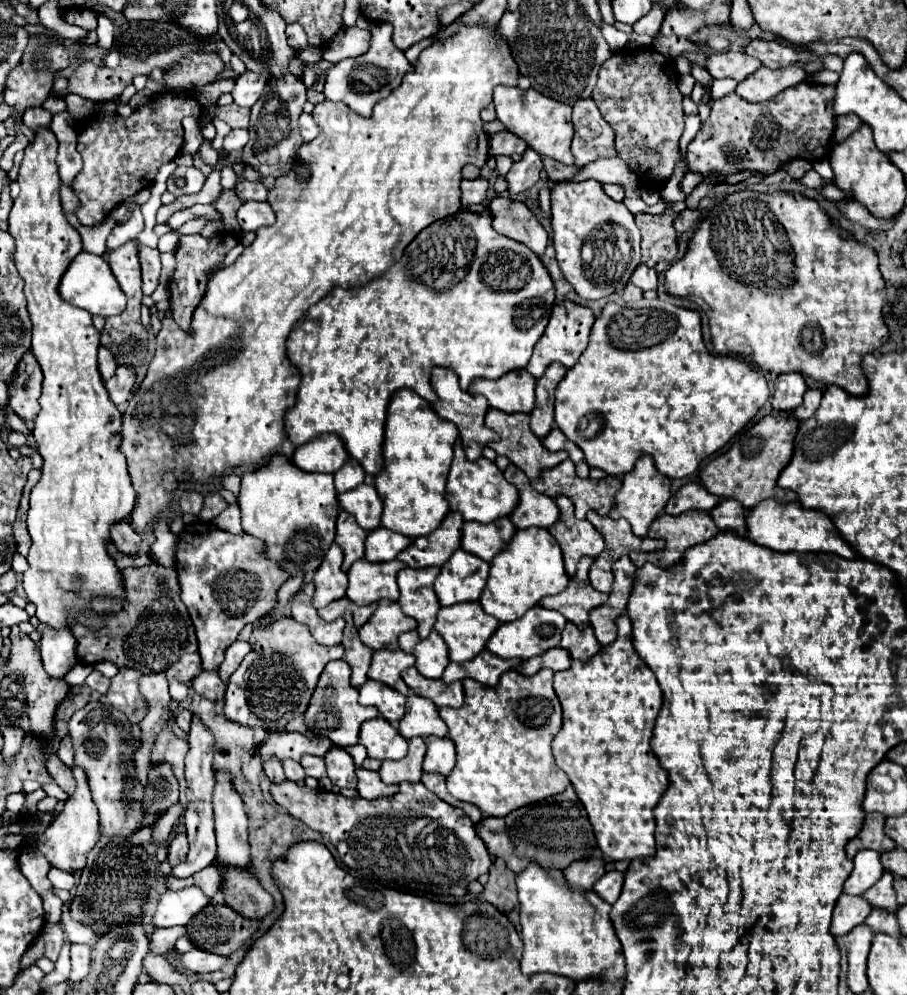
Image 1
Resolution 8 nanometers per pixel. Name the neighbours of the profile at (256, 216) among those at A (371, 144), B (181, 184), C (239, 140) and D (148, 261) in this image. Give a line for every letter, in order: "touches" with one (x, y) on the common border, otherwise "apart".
A: touches (274, 213)
B: apart
C: apart
D: apart

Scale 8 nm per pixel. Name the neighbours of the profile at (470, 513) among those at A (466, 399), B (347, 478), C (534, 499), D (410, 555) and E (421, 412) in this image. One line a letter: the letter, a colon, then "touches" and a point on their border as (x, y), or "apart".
A: touches (465, 453)
B: apart
C: touches (514, 487)
D: touches (459, 512)
E: touches (447, 475)

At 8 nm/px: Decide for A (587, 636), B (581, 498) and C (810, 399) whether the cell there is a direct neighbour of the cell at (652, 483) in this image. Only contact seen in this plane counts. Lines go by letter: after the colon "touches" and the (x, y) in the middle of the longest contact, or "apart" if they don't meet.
A: apart
B: touches (615, 495)
C: apart

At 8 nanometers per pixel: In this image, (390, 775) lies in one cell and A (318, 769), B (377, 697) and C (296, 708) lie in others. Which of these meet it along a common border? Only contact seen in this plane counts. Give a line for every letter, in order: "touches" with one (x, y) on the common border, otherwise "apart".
A: apart
B: apart
C: apart

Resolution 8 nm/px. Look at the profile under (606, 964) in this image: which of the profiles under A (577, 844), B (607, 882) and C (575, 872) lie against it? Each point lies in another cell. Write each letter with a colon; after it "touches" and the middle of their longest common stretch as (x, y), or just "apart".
A: touches (541, 866)
B: touches (601, 897)
C: touches (573, 885)

